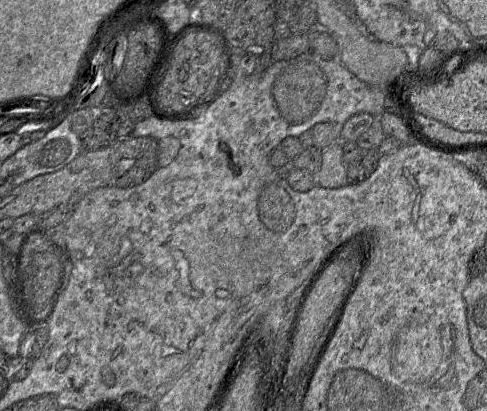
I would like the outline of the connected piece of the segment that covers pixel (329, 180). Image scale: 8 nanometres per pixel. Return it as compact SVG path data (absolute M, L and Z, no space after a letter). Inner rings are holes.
M335 142L322 149L320 170L313 175L315 184L324 188L338 188L348 184L347 166L343 161L342 142Z

